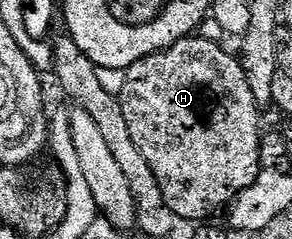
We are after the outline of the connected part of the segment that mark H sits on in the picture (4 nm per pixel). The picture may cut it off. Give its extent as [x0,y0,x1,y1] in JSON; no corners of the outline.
[118,35,262,223]

